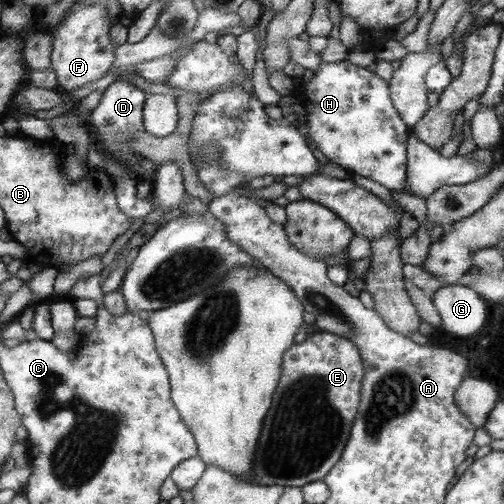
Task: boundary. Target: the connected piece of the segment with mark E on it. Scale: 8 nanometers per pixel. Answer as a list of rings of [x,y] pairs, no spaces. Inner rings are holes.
[[[318,331],[285,353],[284,370],[257,442],[253,468],[241,480],[250,484],[283,487],[308,485],[328,476],[348,445],[361,405],[365,363],[357,343]]]

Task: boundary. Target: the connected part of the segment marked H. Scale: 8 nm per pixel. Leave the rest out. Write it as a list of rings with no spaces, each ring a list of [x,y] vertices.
[[[344,59],[340,62],[322,62],[315,75],[306,83],[303,93],[305,101],[306,119],[308,119],[308,140],[312,140],[318,148],[318,156],[326,158],[334,164],[350,171],[354,175],[362,176],[378,182],[388,190],[408,193],[406,186],[409,182],[408,174],[408,143],[412,132],[398,111],[392,106],[388,82],[378,78],[376,74],[368,72],[366,68],[350,64]]]

